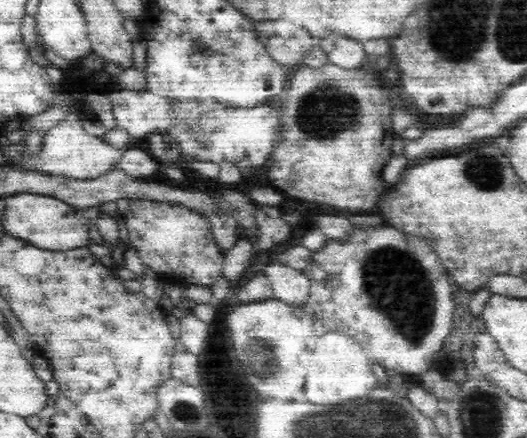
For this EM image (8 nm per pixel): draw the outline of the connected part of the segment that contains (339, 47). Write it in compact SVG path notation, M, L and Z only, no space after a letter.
M329 34L327 38L319 39L318 46L327 56L328 63L335 64L343 69L357 68L365 56L362 44L351 40L351 38L335 36L335 34Z

